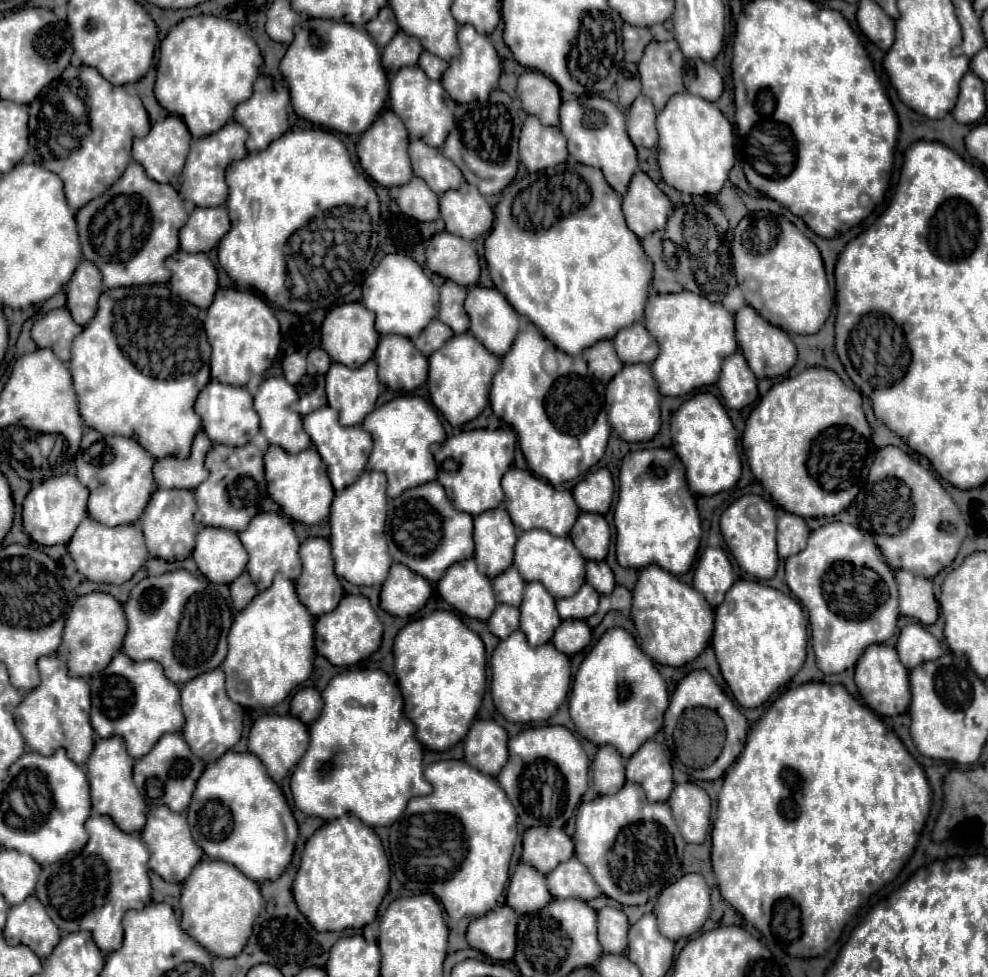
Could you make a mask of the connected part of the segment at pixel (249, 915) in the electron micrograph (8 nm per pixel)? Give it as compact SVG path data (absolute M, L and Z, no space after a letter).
M202 859L190 877L182 883L182 919L180 927L192 939L196 939L206 951L218 957L236 957L246 945L254 919L262 911L262 895L258 883L242 875L230 863Z

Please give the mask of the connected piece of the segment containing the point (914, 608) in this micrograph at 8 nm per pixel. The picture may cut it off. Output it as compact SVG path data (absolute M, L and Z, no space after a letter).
M896 571L900 593L900 613L918 619L922 625L932 625L938 619L938 601L932 593L932 581L910 571Z

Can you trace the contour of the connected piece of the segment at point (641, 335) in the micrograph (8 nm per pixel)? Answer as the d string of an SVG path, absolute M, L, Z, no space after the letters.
M636 321L618 331L612 343L622 363L652 363L658 355L658 343L646 329L644 321Z

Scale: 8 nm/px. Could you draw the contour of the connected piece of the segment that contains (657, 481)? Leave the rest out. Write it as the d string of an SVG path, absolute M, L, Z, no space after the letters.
M640 449L622 459L614 525L616 557L622 567L642 569L656 563L674 575L692 567L702 527L696 499L686 487L686 473L674 449Z

